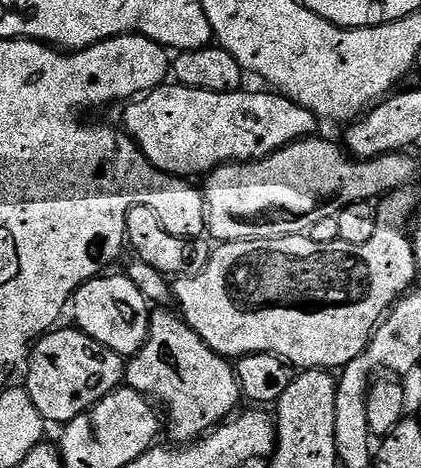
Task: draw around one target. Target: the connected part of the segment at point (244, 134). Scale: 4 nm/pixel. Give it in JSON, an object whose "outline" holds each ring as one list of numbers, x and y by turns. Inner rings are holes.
{"outline":[[165,83,127,106,129,109,124,113,122,128,143,151,149,163,160,172,170,173,173,177,196,179,199,173,207,175,219,165,230,165,233,161,261,161,282,147,295,141,303,141,305,137,317,132,318,119,306,107,275,91,267,92,215,93]]}

